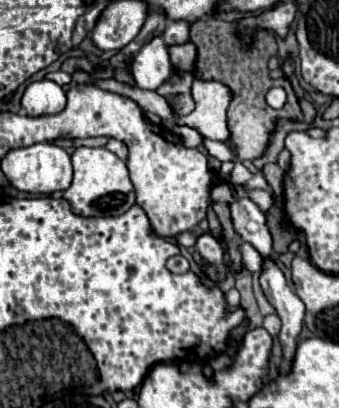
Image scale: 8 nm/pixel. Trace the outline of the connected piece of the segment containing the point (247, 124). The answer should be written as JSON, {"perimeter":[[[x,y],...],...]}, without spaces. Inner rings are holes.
{"perimeter":[[[205,16],[201,20],[195,20],[189,30],[189,38],[197,46],[197,60],[195,60],[195,76],[201,80],[217,80],[225,86],[229,86],[233,98],[227,110],[227,122],[229,122],[229,148],[239,156],[239,160],[255,160],[263,154],[267,146],[267,138],[273,130],[275,118],[301,118],[299,102],[295,92],[291,90],[291,84],[281,78],[281,80],[271,80],[269,78],[269,68],[267,62],[273,54],[277,54],[277,42],[275,36],[269,32],[257,32],[253,46],[241,44],[235,36],[235,26],[231,22]],[[273,86],[283,86],[287,90],[287,102],[281,110],[273,110],[265,102],[265,94]]]}

